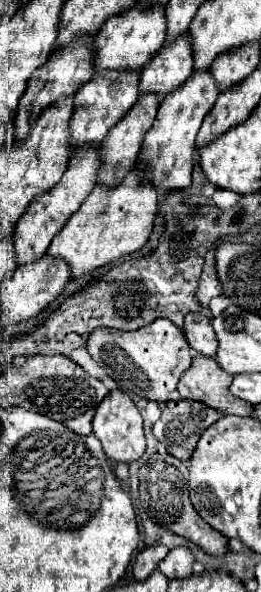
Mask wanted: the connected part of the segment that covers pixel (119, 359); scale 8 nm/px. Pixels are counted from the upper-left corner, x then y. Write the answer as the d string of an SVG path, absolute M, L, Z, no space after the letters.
M157 318L133 332L95 328L87 338L87 352L123 390L157 402L167 402L169 392L177 388L179 376L189 368L193 358L183 332L167 318Z

